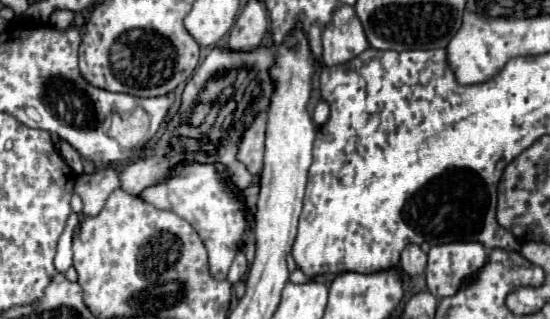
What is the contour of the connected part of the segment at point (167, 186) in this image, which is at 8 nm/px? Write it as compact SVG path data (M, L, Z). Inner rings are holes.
M180 162L174 168L170 168L170 174L164 180L144 188L140 198L154 204L156 208L172 210L180 218L190 222L208 250L210 274L218 280L226 278L234 256L242 248L242 236L248 228L248 220L242 198L236 196L232 188L226 190L224 178L216 172L214 164Z

